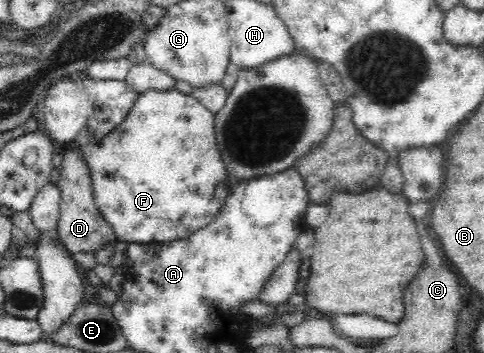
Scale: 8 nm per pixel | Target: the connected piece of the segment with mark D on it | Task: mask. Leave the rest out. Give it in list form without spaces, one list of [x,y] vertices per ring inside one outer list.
[[[73,151],[65,153],[59,172],[61,174],[58,180],[58,189],[61,193],[61,201],[55,233],[59,240],[71,254],[97,252],[104,245],[116,243],[117,236],[113,228],[106,223],[101,212],[98,211],[98,207],[95,205],[93,187],[91,186],[91,175],[88,167],[84,164],[83,158],[79,154],[73,153]]]

